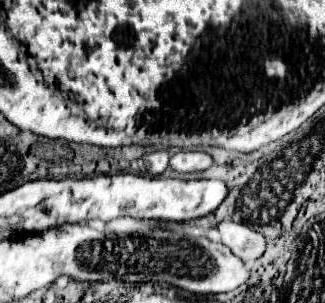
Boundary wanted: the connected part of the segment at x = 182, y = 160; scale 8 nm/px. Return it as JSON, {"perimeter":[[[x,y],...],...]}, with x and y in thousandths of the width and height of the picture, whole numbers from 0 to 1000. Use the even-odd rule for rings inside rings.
{"perimeter":[[[538,502],[520,521],[520,548],[545,568],[588,574],[588,568],[618,568],[649,548],[649,515],[631,502]]]}

